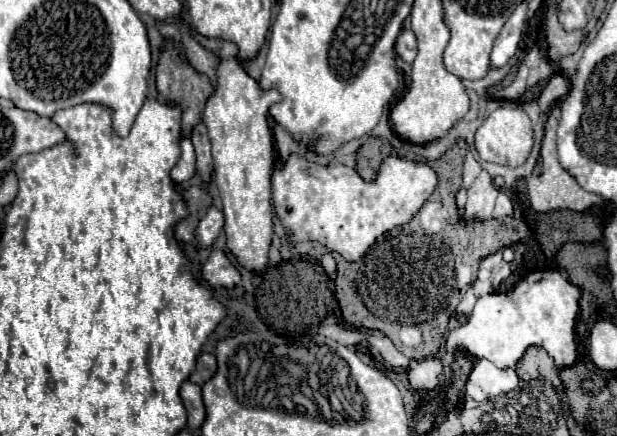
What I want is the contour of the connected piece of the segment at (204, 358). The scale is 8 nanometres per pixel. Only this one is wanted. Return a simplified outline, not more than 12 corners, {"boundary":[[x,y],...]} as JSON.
{"boundary":[[213,353],[197,357],[197,369],[189,379],[203,385],[217,373]]}

